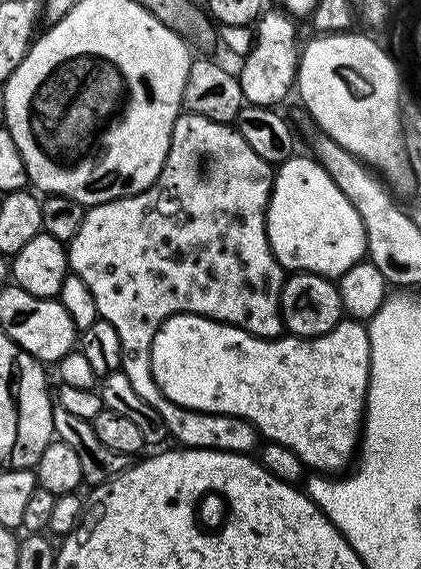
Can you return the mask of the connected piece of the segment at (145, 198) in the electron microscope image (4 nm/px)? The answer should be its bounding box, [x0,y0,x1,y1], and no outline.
[67,112,287,455]

